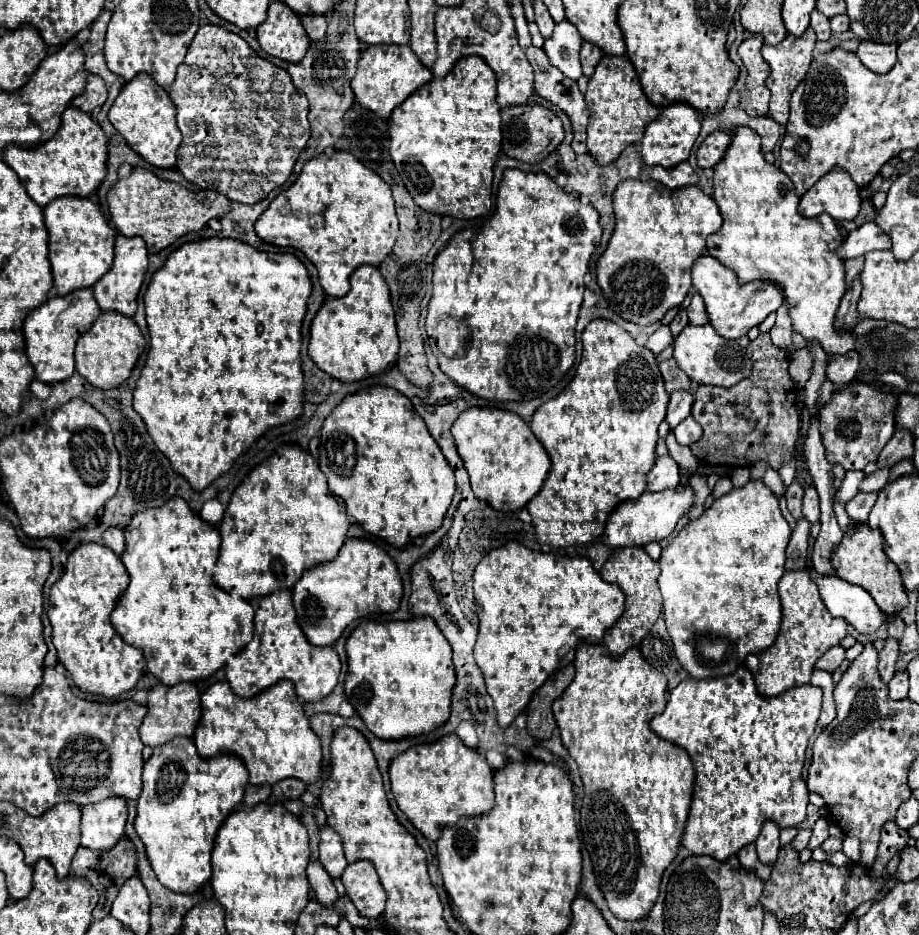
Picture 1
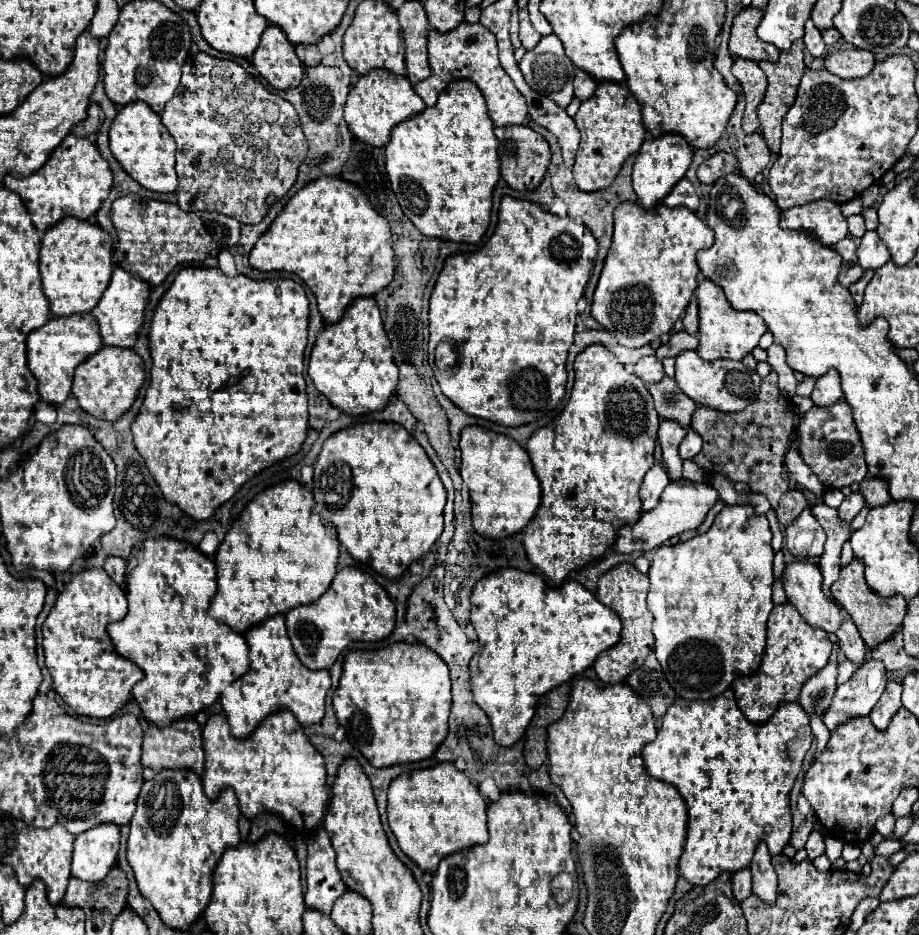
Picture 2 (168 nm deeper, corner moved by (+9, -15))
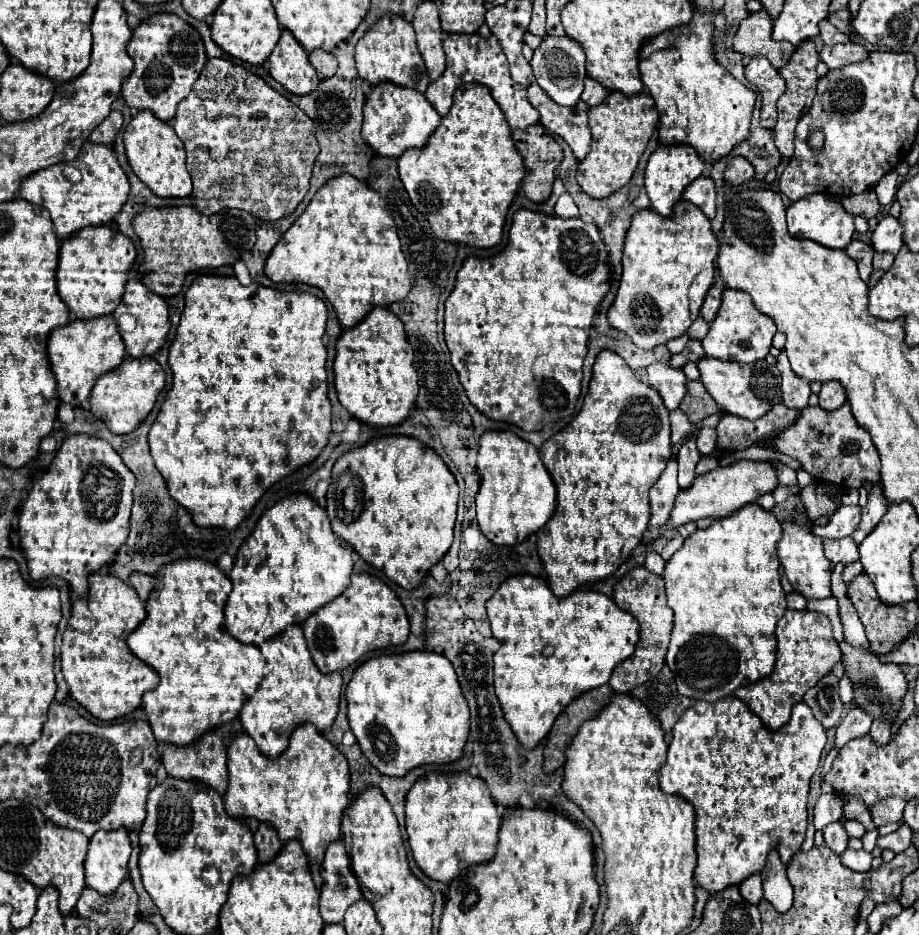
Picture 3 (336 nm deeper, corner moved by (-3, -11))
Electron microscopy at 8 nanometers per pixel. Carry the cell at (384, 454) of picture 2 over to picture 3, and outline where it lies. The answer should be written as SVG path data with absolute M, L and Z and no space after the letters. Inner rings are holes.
M382 436L362 448L346 452L342 458L336 460L332 468L326 498L326 512L332 522L332 530L340 538L344 538L364 562L382 570L392 582L396 582L404 590L418 588L428 576L430 568L440 562L452 546L458 484L442 458L416 438Z

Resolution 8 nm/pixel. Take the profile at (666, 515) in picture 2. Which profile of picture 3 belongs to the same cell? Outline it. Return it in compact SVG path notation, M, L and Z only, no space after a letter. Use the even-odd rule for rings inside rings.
M740 460L726 468L720 466L704 476L698 476L694 480L694 484L690 486L690 490L684 490L678 494L674 512L664 530L676 530L678 526L682 526L686 522L696 522L700 518L708 518L708 516L712 516L712 518L730 516L740 506L756 502L766 492L774 492L776 486L778 486L778 476L776 476L776 466L772 460L760 460L760 462Z

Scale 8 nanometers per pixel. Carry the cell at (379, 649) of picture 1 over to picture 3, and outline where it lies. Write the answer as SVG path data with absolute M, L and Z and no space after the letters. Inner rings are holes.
M420 650L364 662L346 686L348 722L360 750L384 776L400 778L424 764L448 764L462 756L470 710L446 656Z

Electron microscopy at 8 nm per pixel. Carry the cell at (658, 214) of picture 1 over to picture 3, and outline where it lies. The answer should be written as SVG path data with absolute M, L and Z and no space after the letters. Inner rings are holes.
M680 200L670 218L654 210L638 212L626 234L622 282L608 310L610 326L630 336L630 340L644 350L682 336L700 316L704 296L714 284L716 254L718 240L710 220L694 204Z

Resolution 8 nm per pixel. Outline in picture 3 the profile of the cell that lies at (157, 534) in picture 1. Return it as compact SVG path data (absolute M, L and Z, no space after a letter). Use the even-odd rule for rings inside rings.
M178 560L162 566L158 580L162 582L162 590L146 602L148 616L128 636L128 646L134 656L154 668L160 676L158 688L146 692L142 698L142 708L148 716L154 738L166 744L190 746L208 730L232 722L240 714L242 704L254 694L266 674L266 660L256 646L246 646L224 630L224 606L232 582L216 564L206 564L206 560Z

